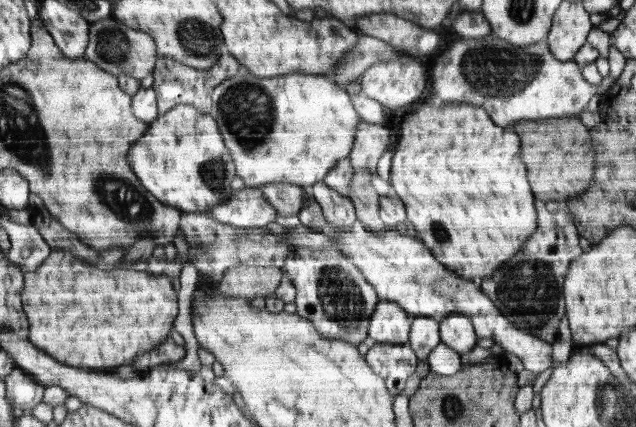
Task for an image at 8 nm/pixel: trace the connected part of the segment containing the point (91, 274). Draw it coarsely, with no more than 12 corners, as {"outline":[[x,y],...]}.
{"outline":[[64,249],[25,272],[29,341],[69,367],[131,365],[179,315],[167,277]]}

